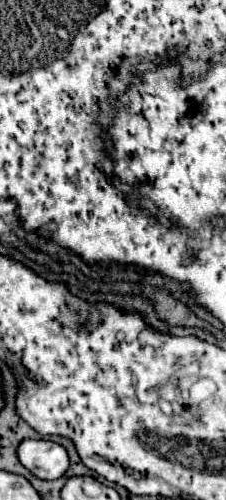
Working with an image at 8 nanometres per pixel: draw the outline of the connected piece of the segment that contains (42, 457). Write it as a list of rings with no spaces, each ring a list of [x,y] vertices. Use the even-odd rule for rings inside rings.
[[[23,440],[17,448],[17,458],[41,480],[57,480],[69,468],[67,450],[49,440]]]

